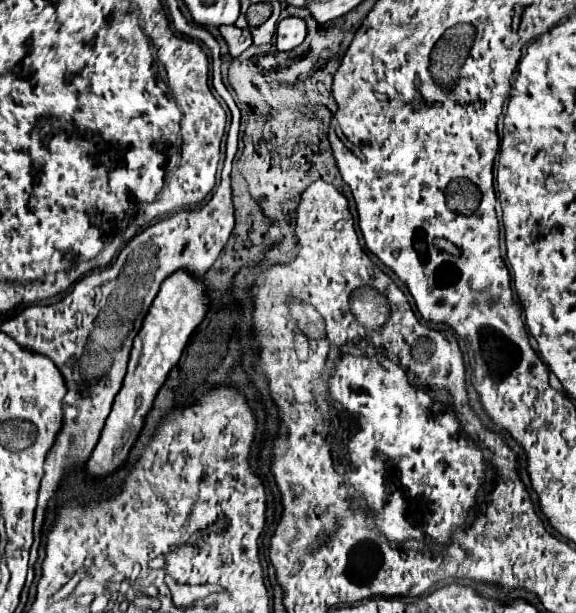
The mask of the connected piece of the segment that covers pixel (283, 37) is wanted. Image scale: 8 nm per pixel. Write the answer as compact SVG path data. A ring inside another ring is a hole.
M287 17L281 19L277 25L277 49L279 51L291 51L299 47L307 37L307 23L301 17Z

